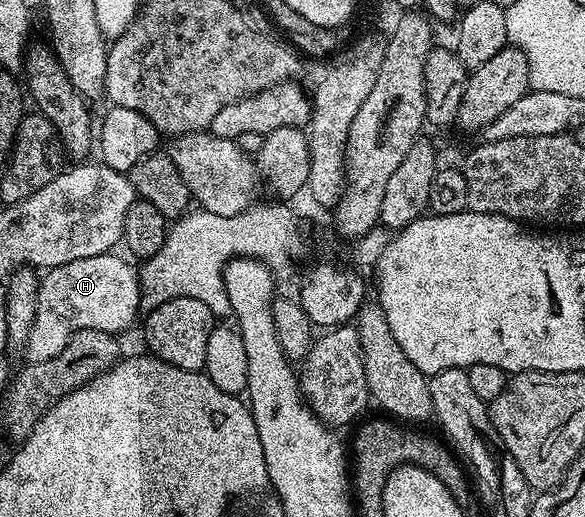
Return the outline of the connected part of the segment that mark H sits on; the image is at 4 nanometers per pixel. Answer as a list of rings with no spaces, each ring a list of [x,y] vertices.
[[[119,252],[90,255],[90,259],[74,259],[74,263],[62,263],[58,267],[47,270],[40,278],[38,287],[38,315],[34,315],[34,327],[30,327],[28,342],[22,350],[23,356],[28,356],[29,362],[46,363],[46,359],[54,359],[66,343],[78,331],[93,329],[120,335],[123,329],[128,329],[141,316],[140,307],[140,274],[137,266],[131,260],[123,261]]]

